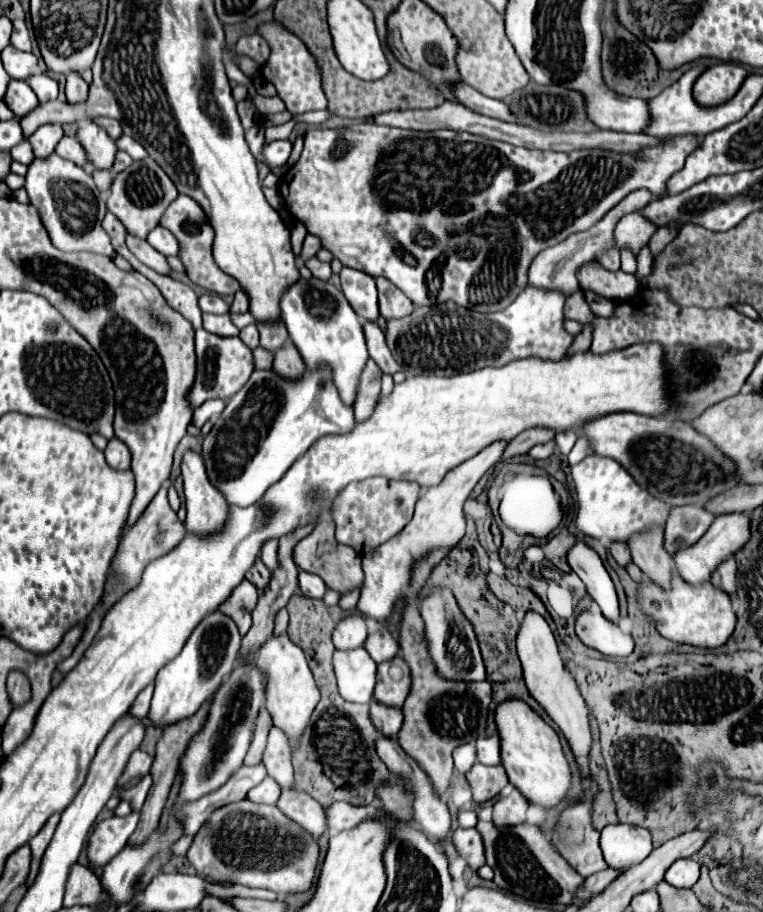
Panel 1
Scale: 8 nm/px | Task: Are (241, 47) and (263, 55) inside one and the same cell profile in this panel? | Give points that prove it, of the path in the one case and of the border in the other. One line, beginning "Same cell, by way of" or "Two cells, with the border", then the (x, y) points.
Same cell, by way of (253, 52)

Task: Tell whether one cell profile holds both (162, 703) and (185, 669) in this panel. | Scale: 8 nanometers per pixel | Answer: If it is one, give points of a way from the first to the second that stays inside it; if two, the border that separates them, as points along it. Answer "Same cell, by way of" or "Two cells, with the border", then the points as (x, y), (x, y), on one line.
Same cell, by way of (172, 685)

